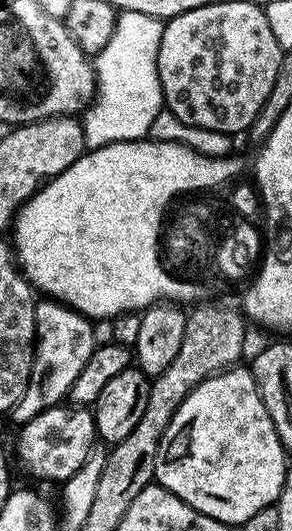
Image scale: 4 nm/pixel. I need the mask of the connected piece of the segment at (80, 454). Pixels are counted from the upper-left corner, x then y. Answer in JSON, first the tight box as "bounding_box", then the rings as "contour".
{"bounding_box":[16,405,97,481],"contour":[[[75,405],[51,407],[29,423],[19,428],[20,436],[16,439],[16,455],[20,463],[32,475],[40,479],[63,481],[74,477],[82,469],[82,461],[90,457],[93,447],[97,446],[96,422],[91,410]]]}

